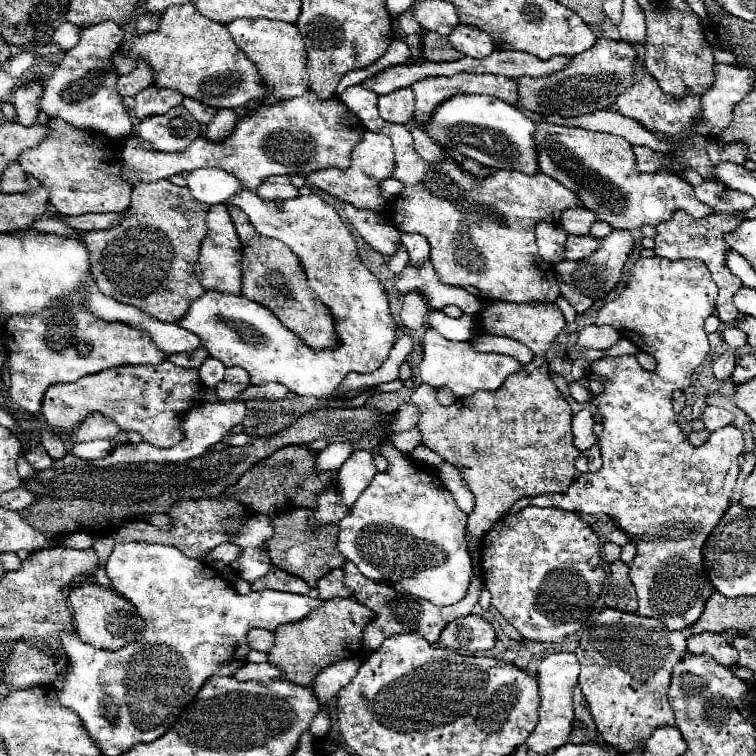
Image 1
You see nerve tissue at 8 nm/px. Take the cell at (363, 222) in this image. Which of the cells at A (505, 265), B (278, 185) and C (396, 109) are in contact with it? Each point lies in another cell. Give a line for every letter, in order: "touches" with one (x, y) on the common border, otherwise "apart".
A: touches (392, 223)
B: apart
C: apart

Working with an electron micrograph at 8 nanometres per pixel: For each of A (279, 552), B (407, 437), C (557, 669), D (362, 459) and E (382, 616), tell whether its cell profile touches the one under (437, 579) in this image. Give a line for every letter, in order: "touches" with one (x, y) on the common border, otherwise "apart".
A: touches (337, 542)
B: touches (398, 448)
C: apart
D: touches (363, 490)
E: touches (406, 593)

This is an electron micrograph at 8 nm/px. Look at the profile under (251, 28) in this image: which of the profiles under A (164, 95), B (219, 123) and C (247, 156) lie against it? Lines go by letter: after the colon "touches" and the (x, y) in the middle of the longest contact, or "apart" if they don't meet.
A: apart
B: apart
C: touches (284, 99)

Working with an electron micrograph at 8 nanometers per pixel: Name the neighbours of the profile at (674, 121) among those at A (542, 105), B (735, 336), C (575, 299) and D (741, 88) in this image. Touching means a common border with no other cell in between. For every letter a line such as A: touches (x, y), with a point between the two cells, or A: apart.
A: touches (629, 86)
B: apart
C: apart
D: touches (697, 116)

